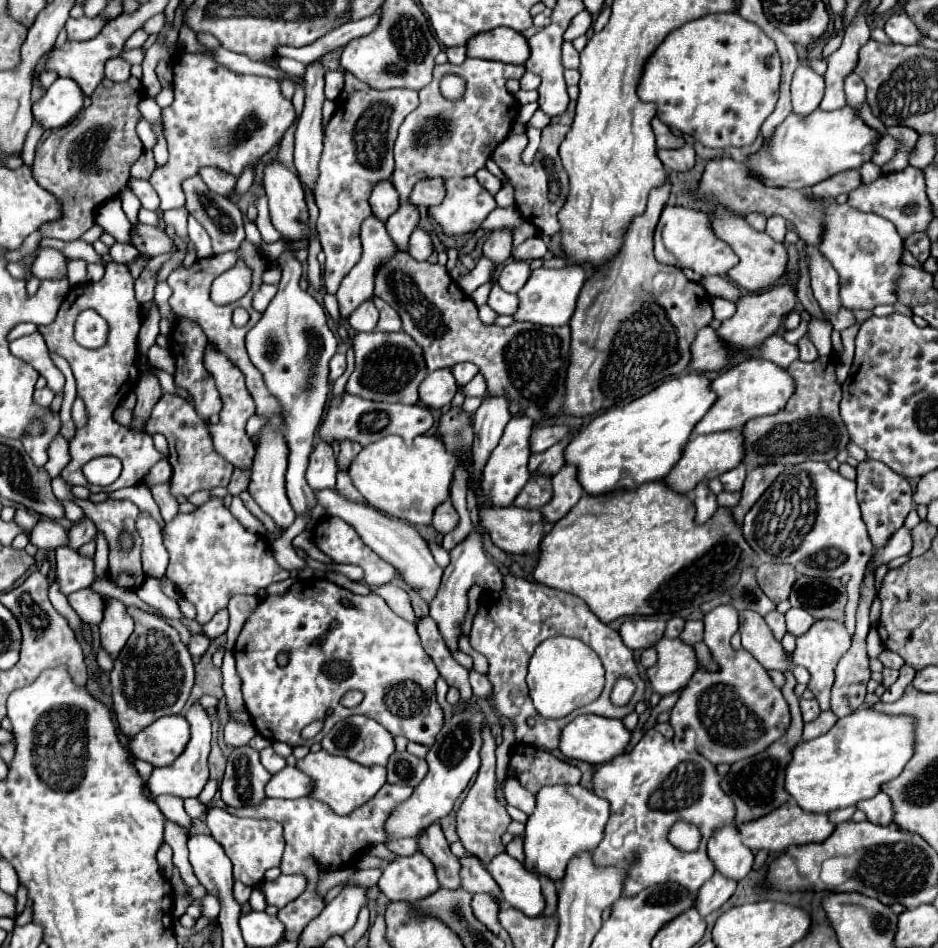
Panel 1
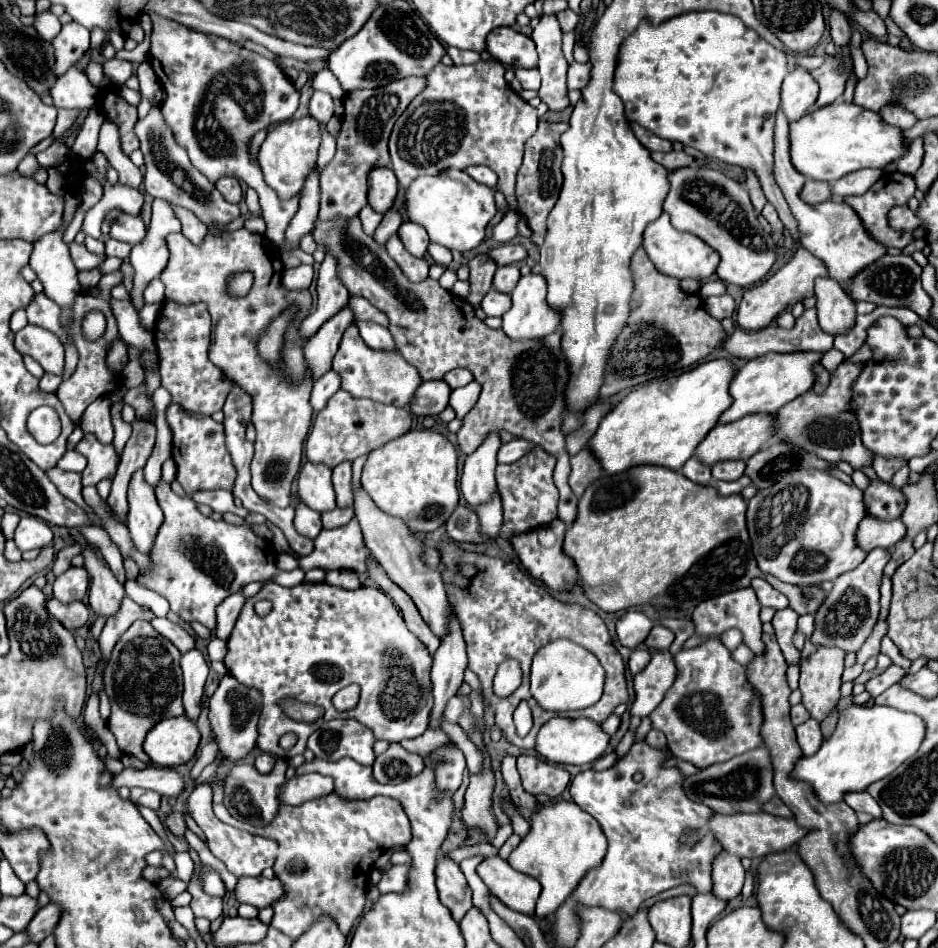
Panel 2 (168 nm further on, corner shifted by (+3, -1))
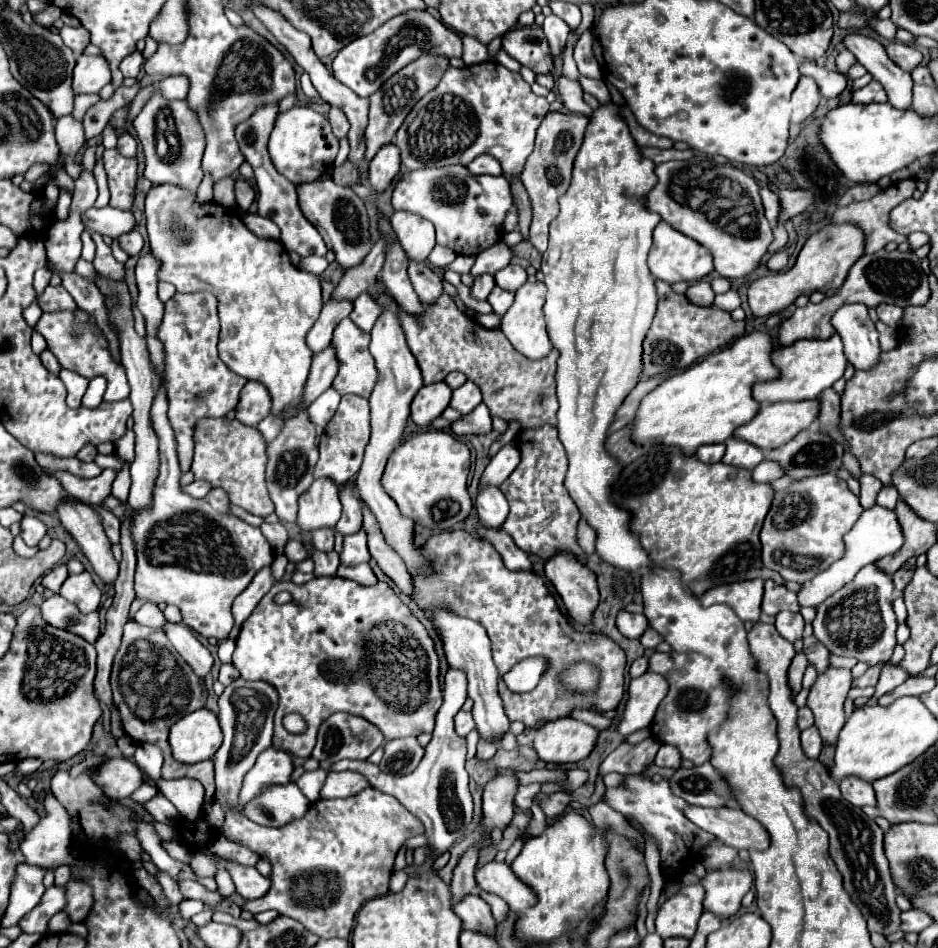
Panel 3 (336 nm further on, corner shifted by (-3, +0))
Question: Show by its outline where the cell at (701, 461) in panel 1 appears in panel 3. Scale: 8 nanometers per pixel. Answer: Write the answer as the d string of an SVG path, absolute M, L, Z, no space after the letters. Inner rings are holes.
M802 400L802 402L776 402L776 404L764 404L760 408L760 412L754 416L754 420L750 424L740 426L734 436L742 438L742 440L750 440L750 444L762 448L762 450L774 450L782 444L786 444L788 440L792 440L800 430L810 428L820 412L820 400Z

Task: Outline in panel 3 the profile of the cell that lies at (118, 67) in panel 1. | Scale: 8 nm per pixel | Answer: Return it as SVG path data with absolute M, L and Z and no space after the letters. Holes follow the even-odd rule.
M136 50L136 52L128 54L128 56L120 62L120 70L122 70L122 74L124 74L126 78L128 78L128 76L136 78L136 76L140 74L142 64L144 64L144 58L142 58L142 54Z

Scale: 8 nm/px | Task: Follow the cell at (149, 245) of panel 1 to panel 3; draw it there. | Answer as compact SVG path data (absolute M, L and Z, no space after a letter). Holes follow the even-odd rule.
M92 206L86 212L82 212L82 224L90 232L98 232L110 238L118 238L130 232L130 228L136 228L136 220L132 212L122 212L122 210L108 208L108 206L106 208Z

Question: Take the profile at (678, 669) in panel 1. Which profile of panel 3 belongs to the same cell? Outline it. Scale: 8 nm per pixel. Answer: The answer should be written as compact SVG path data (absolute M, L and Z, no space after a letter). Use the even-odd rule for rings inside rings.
M646 672L642 678L634 678L628 688L628 702L622 712L618 732L628 736L636 730L648 728L654 720L658 704L668 692L668 682L664 676Z

